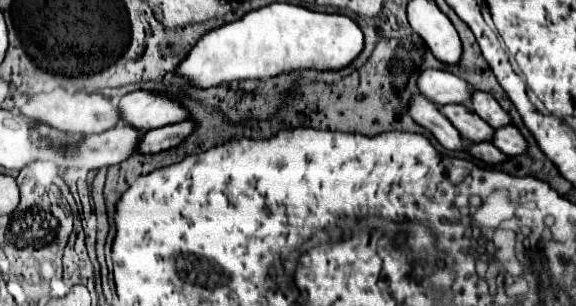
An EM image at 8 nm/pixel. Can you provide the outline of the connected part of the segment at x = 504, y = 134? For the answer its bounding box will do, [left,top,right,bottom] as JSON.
[492,125,528,157]

